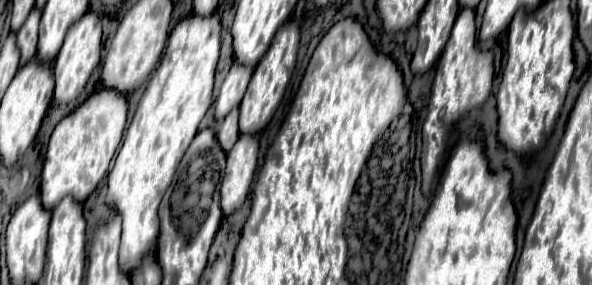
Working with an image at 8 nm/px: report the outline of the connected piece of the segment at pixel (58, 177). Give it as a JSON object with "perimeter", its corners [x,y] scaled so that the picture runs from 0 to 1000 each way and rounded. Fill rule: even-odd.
{"perimeter":[[[164,309],[133,379],[127,379],[93,442],[79,505],[66,660],[73,723],[79,737],[96,723],[106,688],[123,688],[130,695],[130,709],[144,709],[144,695],[181,611],[184,568],[204,498],[211,421],[215,344],[204,344],[204,330],[191,330],[191,316]]]}

